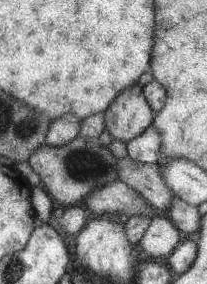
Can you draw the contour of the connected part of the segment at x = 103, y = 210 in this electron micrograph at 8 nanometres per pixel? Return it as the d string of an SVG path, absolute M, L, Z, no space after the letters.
M119 180L107 182L107 184L89 192L81 200L88 213L97 214L127 214L128 217L137 214L137 216L152 216L153 210L149 208L150 204L133 188L129 188L125 183Z

